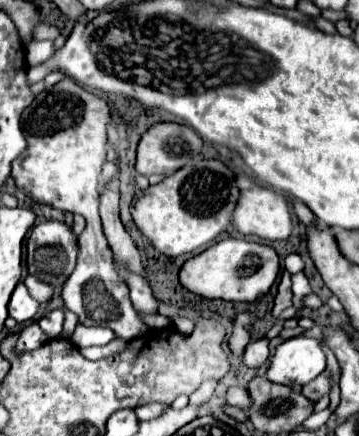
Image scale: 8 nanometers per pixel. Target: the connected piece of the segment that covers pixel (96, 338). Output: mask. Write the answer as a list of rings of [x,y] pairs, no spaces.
[[[79,326],[75,328],[73,344],[83,348],[83,346],[105,346],[115,338],[115,334],[109,328],[85,328]]]

